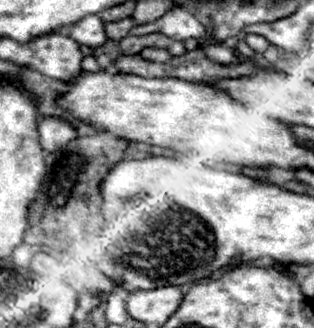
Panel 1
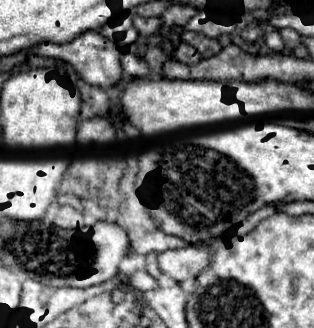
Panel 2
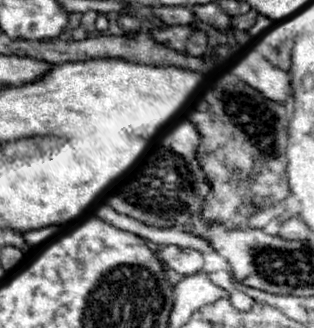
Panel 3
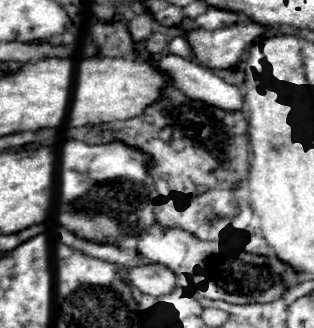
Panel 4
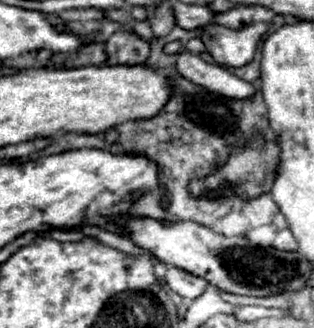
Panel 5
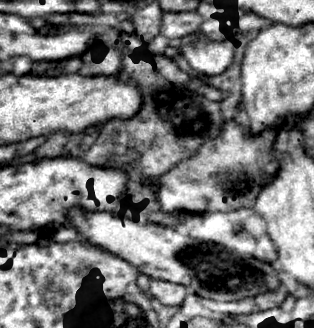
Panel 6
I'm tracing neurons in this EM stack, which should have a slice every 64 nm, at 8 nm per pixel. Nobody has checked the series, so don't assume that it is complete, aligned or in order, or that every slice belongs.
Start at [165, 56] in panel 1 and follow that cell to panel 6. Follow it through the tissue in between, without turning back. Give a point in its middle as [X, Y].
[148, 21]

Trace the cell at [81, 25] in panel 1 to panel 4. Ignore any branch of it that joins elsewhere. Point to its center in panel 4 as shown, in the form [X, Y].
[215, 19]

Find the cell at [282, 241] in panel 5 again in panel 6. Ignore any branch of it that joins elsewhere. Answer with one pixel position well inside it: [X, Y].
[265, 251]

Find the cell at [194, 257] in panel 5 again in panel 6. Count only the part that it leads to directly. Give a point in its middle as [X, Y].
[159, 251]

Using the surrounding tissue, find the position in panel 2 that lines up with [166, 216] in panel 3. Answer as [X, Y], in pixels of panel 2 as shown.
[192, 221]

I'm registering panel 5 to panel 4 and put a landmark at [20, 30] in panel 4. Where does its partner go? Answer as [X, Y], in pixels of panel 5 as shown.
[3, 43]

